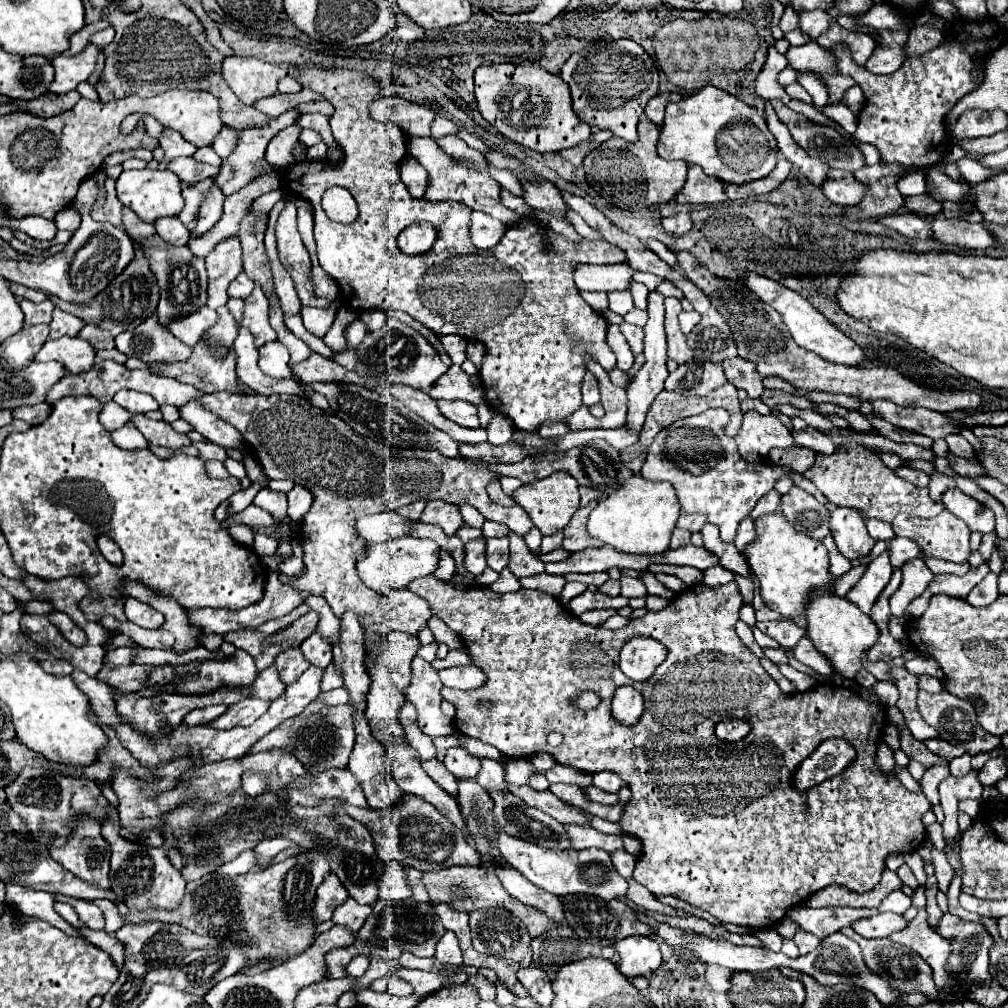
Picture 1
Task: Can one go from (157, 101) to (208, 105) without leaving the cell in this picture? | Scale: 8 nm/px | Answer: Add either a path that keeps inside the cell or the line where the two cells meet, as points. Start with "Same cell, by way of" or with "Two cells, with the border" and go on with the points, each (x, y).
Same cell, by way of (183, 103)

